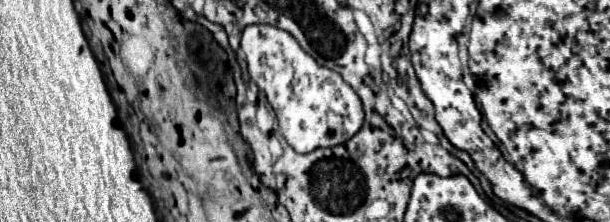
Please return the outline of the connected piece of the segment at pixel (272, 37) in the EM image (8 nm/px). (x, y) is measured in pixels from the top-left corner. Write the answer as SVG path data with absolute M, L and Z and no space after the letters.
M249 25L241 37L241 49L247 55L251 79L265 91L283 137L297 153L341 145L361 129L363 107L357 93L337 71L319 65L305 53L287 31L273 25Z

